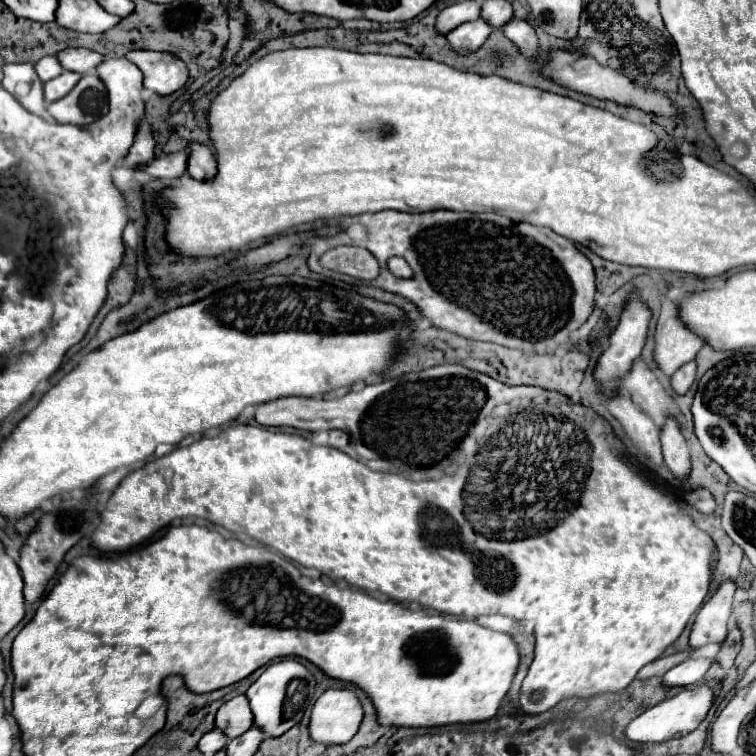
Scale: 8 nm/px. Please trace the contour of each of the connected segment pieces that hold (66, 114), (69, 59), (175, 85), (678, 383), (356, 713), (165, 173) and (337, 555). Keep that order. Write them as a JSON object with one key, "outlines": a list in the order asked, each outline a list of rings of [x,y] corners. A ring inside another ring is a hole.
{"outlines":[[[[84,75],[78,85],[60,101],[48,107],[58,123],[88,125],[108,111],[106,85],[98,75]]],[[[64,49],[64,53],[58,53],[56,57],[64,69],[80,75],[94,71],[104,61],[100,53],[90,49]]],[[[130,51],[126,55],[144,73],[144,87],[158,95],[172,95],[188,81],[186,63],[172,53],[158,51]]],[[[694,361],[682,365],[682,367],[672,375],[672,379],[670,379],[672,389],[674,389],[678,395],[684,395],[684,393],[690,389],[690,385],[692,385],[694,375],[696,375],[696,363],[694,363]]],[[[328,689],[314,703],[310,735],[314,741],[332,745],[350,741],[364,719],[362,703],[350,689]]],[[[178,151],[178,153],[170,153],[170,155],[150,161],[148,165],[140,167],[140,171],[148,173],[150,177],[156,177],[156,179],[170,181],[170,179],[182,177],[182,173],[186,173],[186,161],[188,161],[188,151]]],[[[524,397],[524,399],[520,399],[520,407],[514,407],[514,409],[512,409],[512,411],[510,411],[510,413],[508,413],[508,415],[502,415],[502,417],[494,417],[494,421],[492,421],[492,425],[490,425],[490,439],[488,439],[488,441],[492,441],[492,443],[486,443],[486,445],[484,445],[484,449],[488,449],[488,461],[500,461],[500,457],[502,457],[502,469],[496,469],[496,473],[492,473],[492,477],[490,477],[490,473],[476,473],[476,477],[474,477],[474,479],[476,479],[476,481],[474,481],[474,483],[472,483],[472,481],[470,481],[470,479],[472,479],[472,477],[470,477],[470,475],[472,475],[472,465],[468,465],[468,469],[466,469],[466,465],[462,465],[462,467],[460,467],[460,469],[458,469],[458,473],[454,473],[454,475],[450,475],[450,477],[442,477],[442,479],[438,479],[438,481],[408,481],[408,479],[404,479],[404,477],[400,477],[400,475],[394,475],[394,473],[378,473],[378,471],[372,471],[372,469],[368,469],[368,467],[366,467],[366,465],[364,465],[364,463],[362,463],[362,461],[358,461],[358,459],[352,459],[352,457],[350,457],[350,455],[346,455],[346,453],[342,453],[342,451],[338,451],[338,449],[334,449],[334,447],[322,447],[322,445],[314,445],[314,443],[310,443],[310,441],[308,441],[308,439],[304,439],[304,437],[300,437],[300,435],[286,435],[286,433],[274,433],[274,431],[268,431],[268,429],[264,429],[264,427],[252,427],[252,425],[232,425],[232,427],[228,427],[228,429],[222,429],[222,431],[220,431],[220,435],[216,435],[216,437],[204,437],[204,439],[200,439],[200,441],[196,441],[196,443],[192,443],[192,445],[188,445],[188,447],[178,447],[178,449],[174,449],[174,451],[172,451],[172,453],[168,453],[168,455],[166,455],[166,457],[160,457],[160,459],[156,459],[156,461],[152,461],[152,463],[146,463],[146,465],[144,465],[144,467],[140,467],[140,469],[136,469],[136,471],[132,471],[132,473],[130,473],[130,475],[128,475],[128,477],[124,477],[124,479],[122,479],[122,481],[120,481],[120,485],[118,485],[118,487],[116,487],[116,489],[114,489],[114,493],[112,493],[112,497],[110,497],[110,499],[108,499],[108,503],[106,503],[106,507],[104,507],[104,509],[102,509],[102,513],[100,513],[100,525],[98,525],[98,527],[96,527],[96,529],[94,529],[94,533],[92,533],[92,547],[94,547],[94,549],[96,549],[96,551],[100,551],[100,553],[118,553],[118,551],[128,551],[128,549],[132,549],[132,547],[136,547],[136,545],[140,545],[140,543],[144,543],[144,541],[146,541],[146,539],[148,539],[148,537],[150,537],[150,535],[154,535],[154,533],[156,533],[156,531],[160,531],[160,529],[164,529],[164,527],[168,527],[168,525],[170,525],[170,521],[172,521],[172,519],[184,519],[184,517],[202,517],[202,519],[206,519],[206,521],[210,521],[210,523],[216,523],[216,525],[222,525],[222,527],[226,527],[226,529],[230,529],[230,531],[232,531],[232,533],[246,533],[246,535],[250,535],[250,537],[252,537],[252,539],[256,539],[256,541],[258,541],[258,543],[262,543],[262,545],[266,545],[266,547],[270,547],[270,549],[274,549],[274,551],[278,551],[278,553],[282,553],[282,555],[284,555],[284,557],[288,557],[288,559],[290,559],[290,561],[294,561],[294,563],[298,563],[298,565],[304,565],[304,567],[312,567],[312,569],[318,569],[318,571],[320,571],[320,573],[322,573],[322,575],[326,575],[326,577],[330,577],[330,579],[332,579],[332,581],[334,581],[334,579],[336,579],[336,581],[338,581],[338,579],[344,579],[344,581],[346,581],[346,583],[348,583],[348,585],[352,585],[352,587],[358,587],[358,589],[362,589],[362,591],[368,591],[368,593],[370,593],[370,591],[380,591],[380,593],[384,593],[384,595],[388,595],[388,597],[390,597],[390,599],[392,599],[392,601],[398,601],[398,603],[404,603],[404,601],[416,601],[416,603],[420,603],[420,605],[424,605],[424,607],[430,607],[430,609],[436,609],[436,611],[438,611],[438,613],[450,613],[450,615],[462,615],[462,613],[464,613],[464,615],[466,615],[466,617],[470,617],[470,619],[476,619],[476,617],[480,617],[480,615],[494,615],[494,613],[498,613],[498,615],[508,615],[508,617],[512,617],[512,619],[530,619],[530,621],[534,621],[534,623],[536,623],[536,651],[534,651],[534,661],[532,661],[532,665],[530,665],[530,671],[528,671],[528,675],[526,675],[526,679],[524,679],[524,683],[522,683],[522,691],[520,691],[520,703],[522,703],[522,709],[524,709],[524,711],[526,711],[526,713],[542,713],[542,711],[548,711],[548,709],[550,709],[550,707],[554,707],[554,705],[556,705],[556,703],[558,703],[558,701],[560,701],[560,699],[568,699],[568,697],[592,697],[592,695],[598,695],[598,693],[606,693],[606,691],[620,691],[620,689],[624,689],[624,687],[626,687],[626,685],[628,685],[628,683],[630,683],[630,681],[632,681],[632,679],[634,679],[634,677],[636,677],[636,673],[638,673],[638,671],[640,671],[640,669],[642,669],[642,667],[644,667],[644,665],[648,665],[648,663],[650,663],[650,661],[654,661],[654,659],[658,659],[658,657],[660,657],[660,655],[662,655],[662,651],[664,651],[664,649],[666,649],[666,647],[670,647],[670,645],[672,645],[672,643],[674,643],[674,641],[676,641],[676,639],[678,639],[678,637],[680,637],[680,633],[682,633],[682,631],[684,631],[684,627],[686,627],[686,623],[688,623],[688,619],[690,619],[690,617],[692,617],[692,613],[694,613],[694,611],[696,611],[696,609],[698,609],[698,607],[700,607],[700,605],[702,605],[702,601],[704,601],[704,597],[706,597],[706,593],[708,593],[708,579],[710,579],[710,573],[712,573],[712,569],[710,569],[710,567],[712,567],[712,555],[714,555],[714,553],[716,553],[716,545],[714,545],[714,541],[712,541],[712,539],[710,539],[710,537],[708,537],[708,535],[706,535],[706,533],[704,533],[704,531],[700,531],[700,529],[698,529],[698,527],[694,527],[694,525],[692,525],[692,521],[690,521],[690,517],[688,517],[688,515],[686,515],[686,513],[684,513],[684,511],[682,511],[682,509],[680,509],[680,505],[678,505],[678,503],[676,503],[676,501],[674,501],[674,499],[670,499],[670,497],[666,497],[666,495],[664,495],[664,493],[662,493],[662,491],[660,491],[660,487],[654,487],[654,485],[650,485],[650,483],[648,483],[648,481],[646,481],[646,479],[644,479],[644,477],[642,477],[642,475],[638,475],[638,473],[634,473],[634,471],[632,471],[632,467],[630,467],[630,465],[628,465],[628,463],[624,463],[624,459],[622,459],[622,457],[620,457],[620,455],[618,455],[618,453],[614,453],[614,447],[612,447],[612,443],[610,443],[610,441],[608,441],[608,435],[602,435],[602,433],[598,433],[598,431],[596,431],[596,429],[594,429],[594,425],[592,425],[592,421],[590,421],[590,419],[588,419],[588,417],[586,417],[586,415],[588,415],[588,413],[590,413],[590,409],[588,409],[588,407],[582,407],[582,405],[574,405],[574,403],[572,403],[572,401],[570,401],[570,399],[568,399],[568,397],[564,397],[564,405],[566,405],[566,409],[548,409],[548,405],[540,405],[540,401],[528,401],[528,397]],[[468,481],[470,481],[470,485],[472,485],[472,487],[474,487],[474,489],[472,489],[472,499],[474,499],[474,501],[472,501],[472,509],[476,509],[476,505],[478,505],[478,503],[484,503],[484,507],[482,507],[482,509],[484,509],[484,511],[482,511],[482,513],[480,513],[480,519],[482,519],[482,521],[480,521],[480,523],[482,523],[482,525],[480,525],[480,533],[476,533],[476,517],[474,517],[474,515],[476,515],[476,513],[474,513],[474,511],[472,511],[472,521],[468,521],[468,513],[466,513],[466,511],[468,511],[468,499],[466,499],[466,503],[464,503],[464,505],[462,505],[462,491],[464,491],[464,485],[466,485],[466,483],[468,483]],[[494,533],[520,533],[520,537],[512,537],[512,541],[504,541],[504,537],[494,537]],[[484,571],[496,571],[496,585],[494,585],[494,587],[490,587],[490,585],[486,585],[486,583],[482,583],[482,573],[484,573]],[[534,691],[542,691],[542,697],[540,697],[540,699],[538,699],[538,701],[534,701],[534,699],[532,699],[532,693],[534,693]]]]}

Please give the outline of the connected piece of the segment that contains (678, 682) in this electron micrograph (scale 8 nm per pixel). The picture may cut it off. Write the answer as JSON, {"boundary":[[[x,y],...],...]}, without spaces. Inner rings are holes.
{"boundary":[[[690,657],[682,661],[680,665],[672,667],[664,677],[662,683],[668,687],[684,687],[684,685],[694,685],[698,683],[706,671],[716,663],[716,659],[700,659],[700,657]]]}

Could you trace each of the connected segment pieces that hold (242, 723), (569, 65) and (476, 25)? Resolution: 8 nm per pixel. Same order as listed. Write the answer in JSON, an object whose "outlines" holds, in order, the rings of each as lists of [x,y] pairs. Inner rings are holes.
{"outlines":[[[[238,695],[224,703],[216,713],[216,727],[228,733],[230,739],[240,737],[254,725],[254,717],[246,695]]],[[[554,49],[550,53],[550,67],[544,69],[544,73],[548,77],[552,77],[554,81],[558,81],[560,85],[592,95],[592,97],[600,97],[600,99],[612,99],[612,101],[622,101],[622,103],[632,103],[634,107],[642,107],[642,109],[652,109],[652,113],[656,115],[676,115],[676,109],[670,101],[664,101],[664,97],[660,97],[660,93],[648,93],[638,89],[632,81],[628,81],[624,75],[620,73],[612,73],[612,69],[598,65],[592,57],[586,57],[582,53],[570,53],[570,51],[560,51]]],[[[476,19],[470,23],[458,25],[456,29],[452,29],[452,33],[446,35],[446,39],[454,51],[472,53],[482,47],[482,43],[488,39],[490,33],[492,33],[492,27],[482,19]]]]}

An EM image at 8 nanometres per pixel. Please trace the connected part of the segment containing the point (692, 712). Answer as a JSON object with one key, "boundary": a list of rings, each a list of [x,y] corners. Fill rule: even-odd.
{"boundary":[[[698,685],[694,689],[684,689],[662,703],[646,709],[642,715],[638,715],[628,727],[626,727],[626,737],[638,743],[662,743],[674,737],[682,737],[692,733],[708,715],[708,711],[714,705],[714,691],[708,685]]]}

